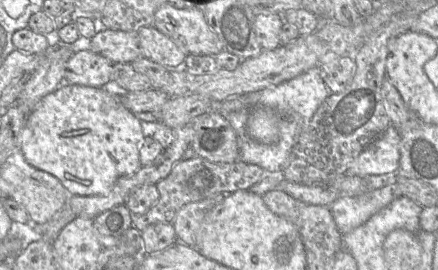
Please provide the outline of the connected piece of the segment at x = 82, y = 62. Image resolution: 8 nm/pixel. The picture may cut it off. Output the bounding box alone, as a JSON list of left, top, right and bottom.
[64,50,113,87]

